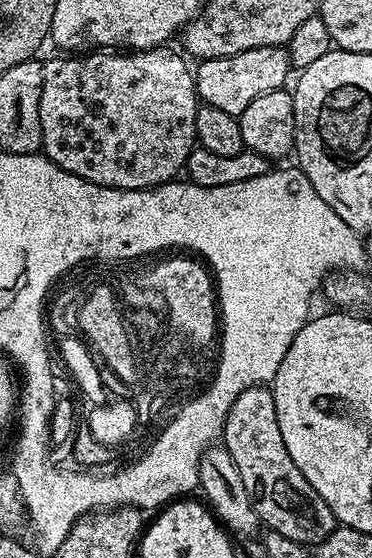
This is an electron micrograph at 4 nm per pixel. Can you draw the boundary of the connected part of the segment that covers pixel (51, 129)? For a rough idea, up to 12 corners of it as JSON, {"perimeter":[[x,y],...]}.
{"perimeter":[[170,46],[43,63],[42,154],[172,182],[201,106]]}

